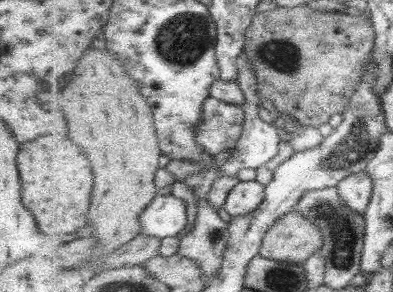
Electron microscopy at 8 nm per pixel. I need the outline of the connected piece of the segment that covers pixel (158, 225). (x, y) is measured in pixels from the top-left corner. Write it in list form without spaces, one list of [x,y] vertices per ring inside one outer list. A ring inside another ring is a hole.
[[[169,195],[156,196],[140,215],[144,235],[168,238],[182,235],[188,225],[188,205],[182,199]]]

